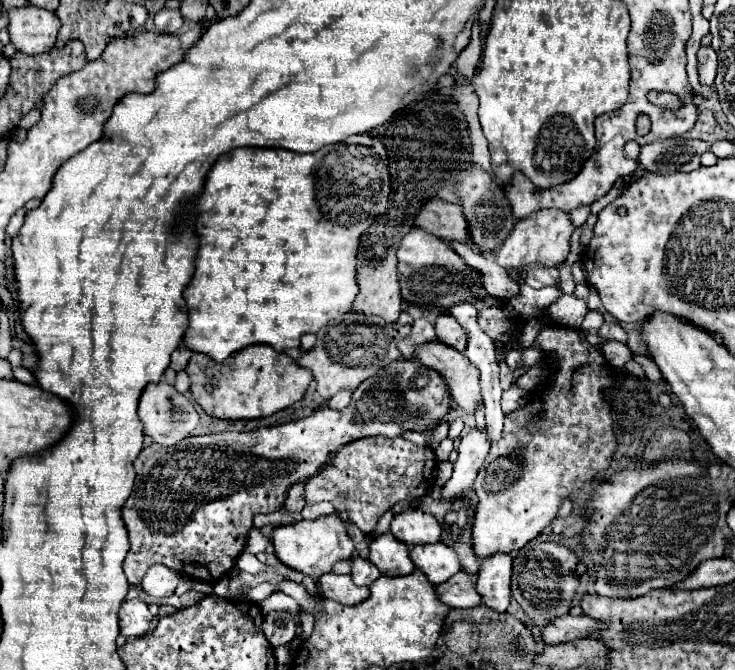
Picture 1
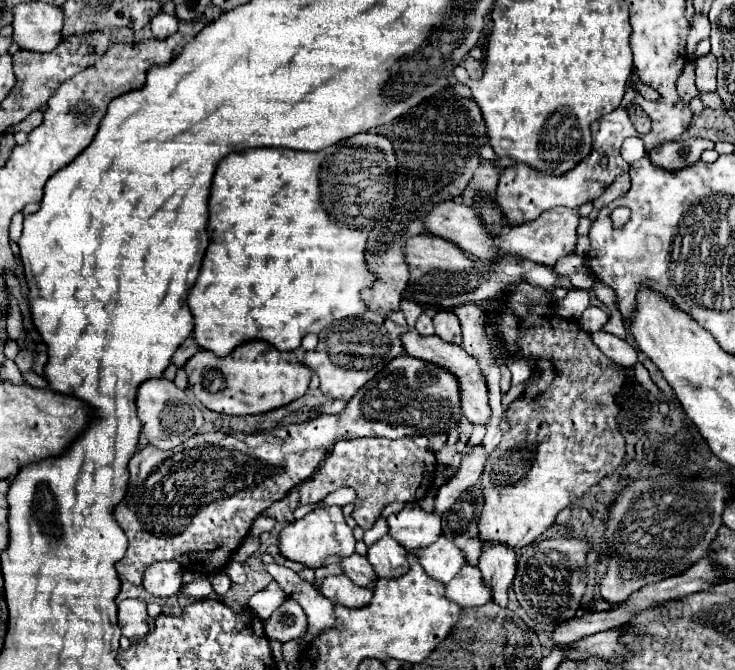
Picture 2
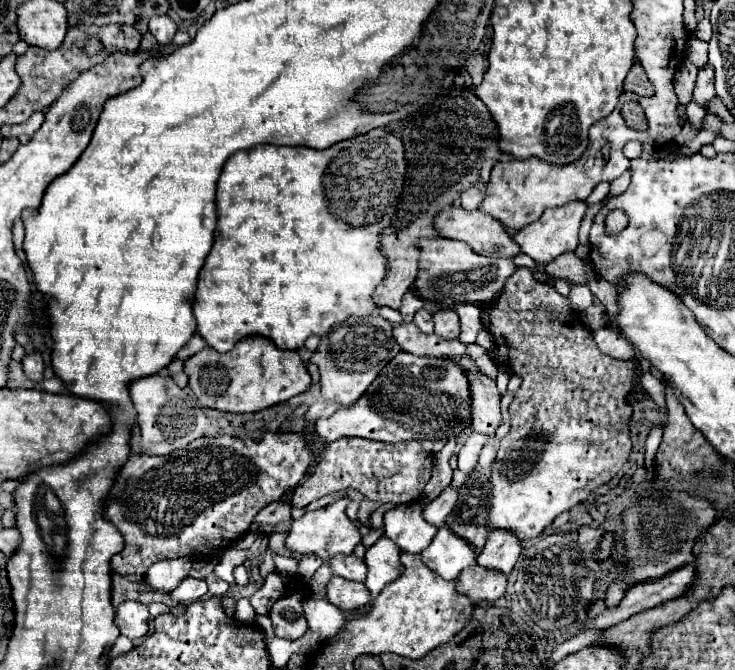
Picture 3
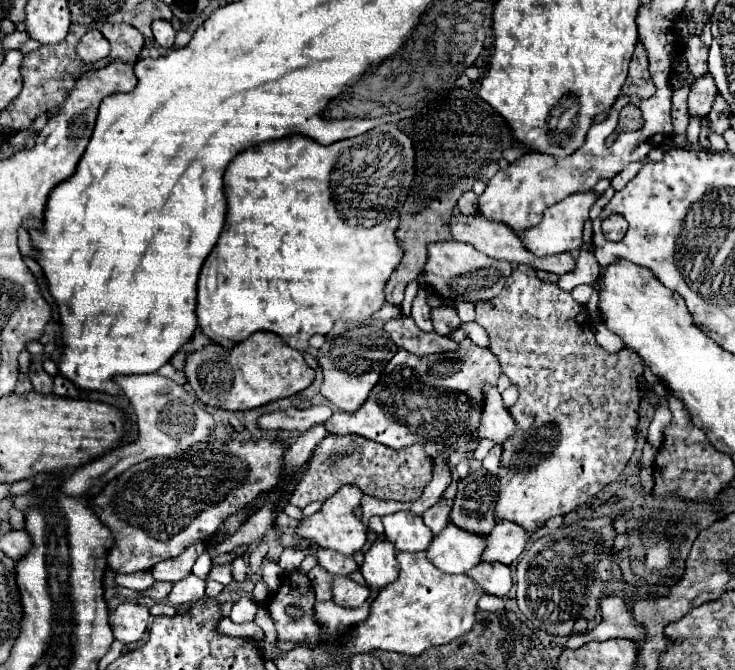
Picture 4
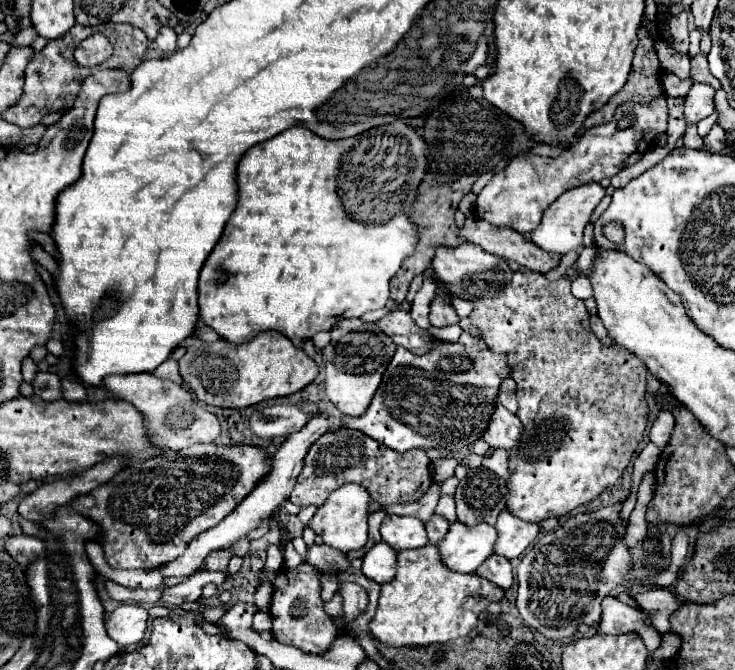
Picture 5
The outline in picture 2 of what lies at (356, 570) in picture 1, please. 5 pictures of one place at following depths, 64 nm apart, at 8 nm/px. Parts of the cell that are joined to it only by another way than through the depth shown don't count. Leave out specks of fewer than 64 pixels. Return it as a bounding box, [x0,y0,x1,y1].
[340,554,374,586]

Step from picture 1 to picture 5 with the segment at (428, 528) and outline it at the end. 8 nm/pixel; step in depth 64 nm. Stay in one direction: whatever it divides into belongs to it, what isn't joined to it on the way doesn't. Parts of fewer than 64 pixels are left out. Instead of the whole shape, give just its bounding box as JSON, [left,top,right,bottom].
[380,516,428,552]

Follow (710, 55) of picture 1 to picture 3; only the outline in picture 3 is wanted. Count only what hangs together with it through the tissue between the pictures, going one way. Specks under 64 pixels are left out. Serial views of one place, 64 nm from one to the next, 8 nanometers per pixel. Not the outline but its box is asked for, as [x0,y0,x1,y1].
[692,64,716,110]

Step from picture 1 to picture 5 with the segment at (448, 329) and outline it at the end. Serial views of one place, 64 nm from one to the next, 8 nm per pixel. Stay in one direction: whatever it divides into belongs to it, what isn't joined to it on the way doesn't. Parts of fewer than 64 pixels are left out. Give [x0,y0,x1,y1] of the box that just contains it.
[430,296,458,326]

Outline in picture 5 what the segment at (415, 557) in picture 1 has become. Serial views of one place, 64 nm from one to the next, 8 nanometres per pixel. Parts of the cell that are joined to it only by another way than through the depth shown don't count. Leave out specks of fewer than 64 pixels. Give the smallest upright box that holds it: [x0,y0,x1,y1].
[438,524,496,572]

